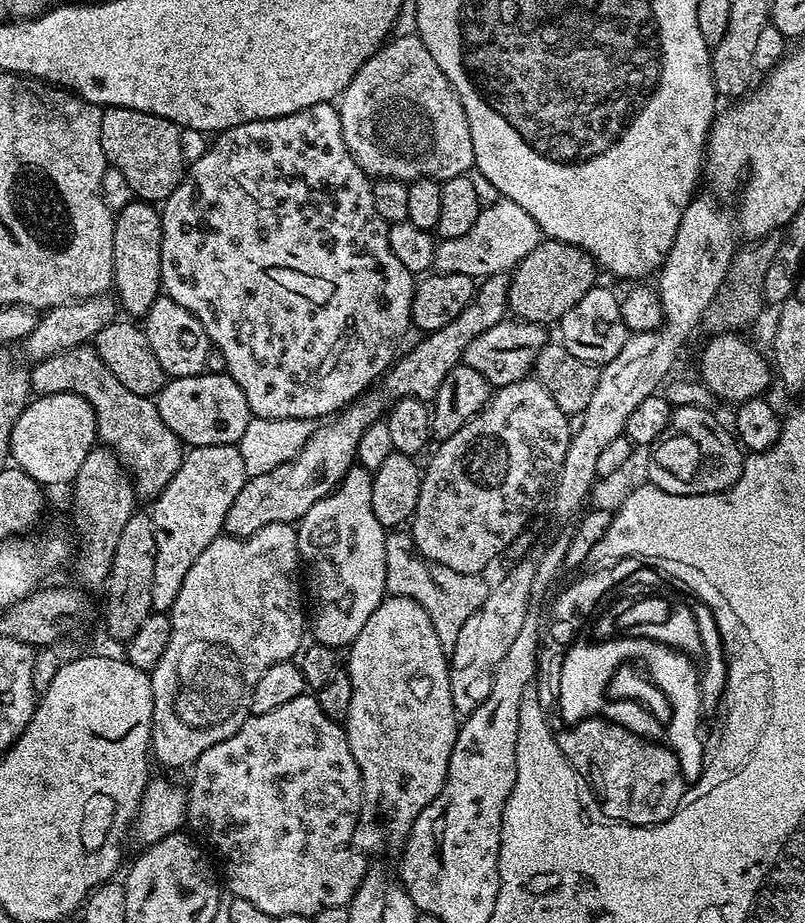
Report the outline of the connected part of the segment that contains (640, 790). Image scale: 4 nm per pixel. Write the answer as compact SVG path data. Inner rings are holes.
M600 718L581 721L568 730L565 736L561 735L559 742L570 766L577 765L583 783L589 789L598 790L605 803L605 811L620 818L620 808L624 808L624 804L668 804L668 808L672 808L672 804L676 804L680 796L680 772L676 772L672 756L668 756L668 752L660 752L660 748L648 748L648 744L640 744L640 740L636 740L635 730L631 727L623 728L620 724L598 719Z

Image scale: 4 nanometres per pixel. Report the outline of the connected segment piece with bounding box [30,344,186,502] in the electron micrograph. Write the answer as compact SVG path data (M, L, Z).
M77 344L75 348L67 348L50 358L35 361L30 368L30 379L32 392L36 396L73 392L90 404L94 410L99 443L120 459L139 499L141 496L147 502L155 501L170 478L178 474L186 448L174 430L162 422L155 399L126 390L126 386L122 386L122 382L110 374L95 347Z

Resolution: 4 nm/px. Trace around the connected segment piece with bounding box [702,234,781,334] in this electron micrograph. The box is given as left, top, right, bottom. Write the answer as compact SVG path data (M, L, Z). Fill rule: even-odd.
M773 234L749 243L752 244L749 248L741 247L733 255L732 265L726 270L726 278L722 278L722 286L718 286L710 306L704 311L702 328L705 328L708 334L739 333L744 330L740 328L754 323L759 318L760 311L766 308L764 298L766 270L770 270L770 262L774 262L774 254L778 254L780 242L781 237Z

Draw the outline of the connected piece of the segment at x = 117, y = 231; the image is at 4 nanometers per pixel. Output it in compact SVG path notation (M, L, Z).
M133 199L114 216L114 258L112 283L118 304L129 317L147 316L150 306L161 295L162 222L160 208L147 200Z

